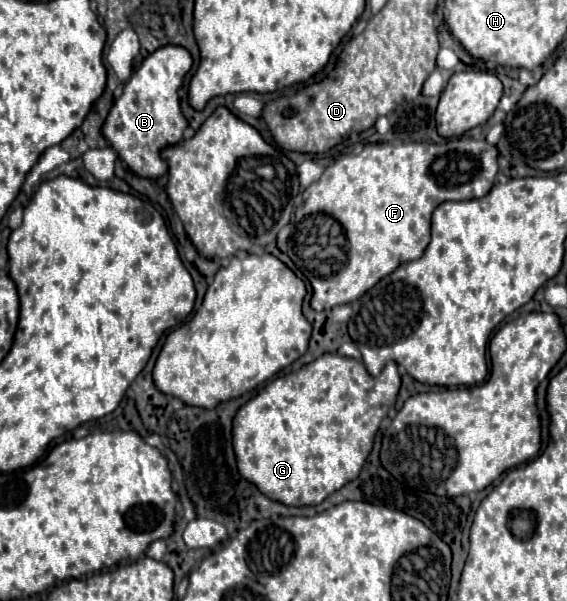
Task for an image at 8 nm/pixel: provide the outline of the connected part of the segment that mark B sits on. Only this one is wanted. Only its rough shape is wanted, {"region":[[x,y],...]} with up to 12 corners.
{"region":[[152,52],[124,84],[102,132],[142,178],[188,122],[178,90],[192,56]]}

